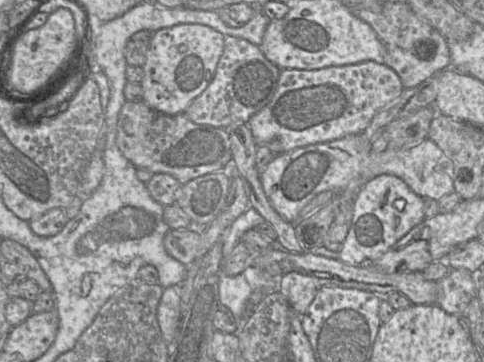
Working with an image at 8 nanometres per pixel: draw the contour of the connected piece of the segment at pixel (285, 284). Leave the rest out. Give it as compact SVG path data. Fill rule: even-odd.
M290 272L279 278L279 292L298 315L307 311L319 288L313 277L299 272Z

